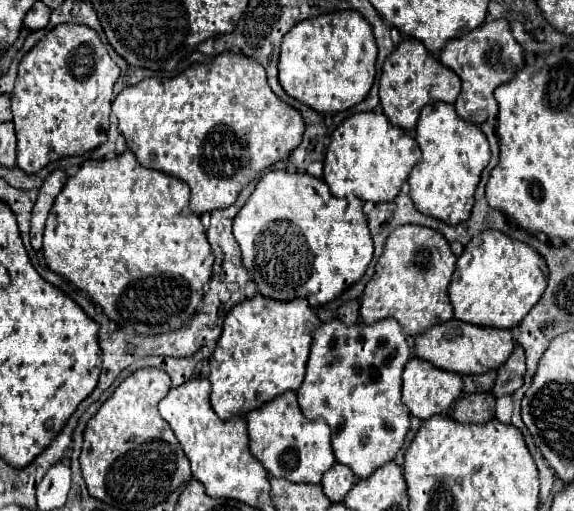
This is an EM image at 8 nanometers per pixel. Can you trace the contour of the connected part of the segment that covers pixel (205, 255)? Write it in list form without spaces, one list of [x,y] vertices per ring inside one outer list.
[[[126,151],[122,155],[116,155],[110,161],[86,161],[80,167],[80,171],[72,179],[66,181],[64,189],[60,191],[60,195],[54,201],[54,207],[50,209],[50,217],[46,221],[46,231],[44,231],[44,247],[42,247],[44,257],[46,257],[46,265],[54,273],[64,275],[78,289],[86,291],[92,297],[92,301],[102,307],[104,315],[110,321],[114,321],[122,331],[126,329],[126,331],[134,331],[138,335],[158,335],[158,333],[176,331],[196,315],[196,309],[198,309],[198,305],[202,301],[202,287],[210,279],[212,263],[214,263],[214,255],[212,255],[210,243],[206,241],[206,231],[204,231],[204,227],[200,223],[200,217],[194,215],[188,209],[188,197],[190,197],[190,189],[188,189],[188,185],[184,181],[180,181],[180,179],[176,179],[172,175],[142,167],[136,161],[134,153],[130,153],[130,151]]]

